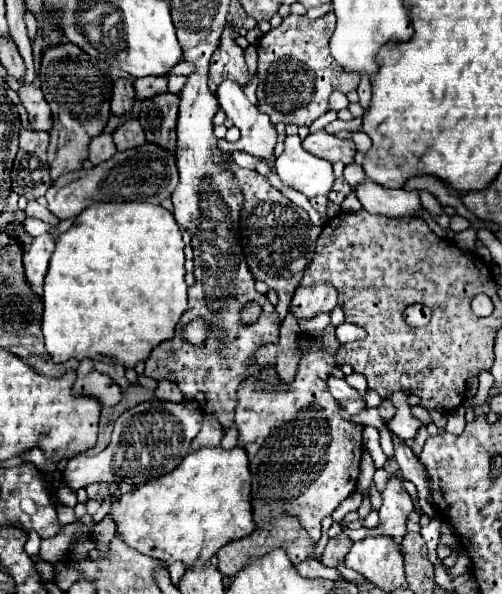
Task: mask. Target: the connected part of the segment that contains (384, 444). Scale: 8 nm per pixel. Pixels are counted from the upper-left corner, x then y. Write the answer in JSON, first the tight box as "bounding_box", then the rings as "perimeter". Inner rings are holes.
{"bounding_box":[379,427,394,457],"perimeter":[[[383,427],[381,430],[379,430],[380,433],[380,445],[383,450],[383,452],[386,454],[387,457],[391,457],[394,454],[394,448],[393,448],[393,441],[390,436],[390,432],[388,427]]]}

